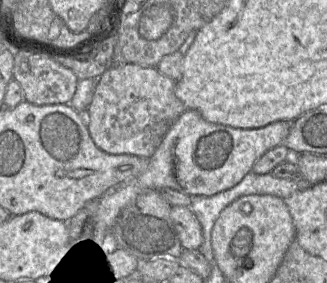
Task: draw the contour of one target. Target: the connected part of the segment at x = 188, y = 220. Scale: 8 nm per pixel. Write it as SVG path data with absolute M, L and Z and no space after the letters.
M172 206L170 215L183 248L198 250L203 242L202 226L192 209Z

